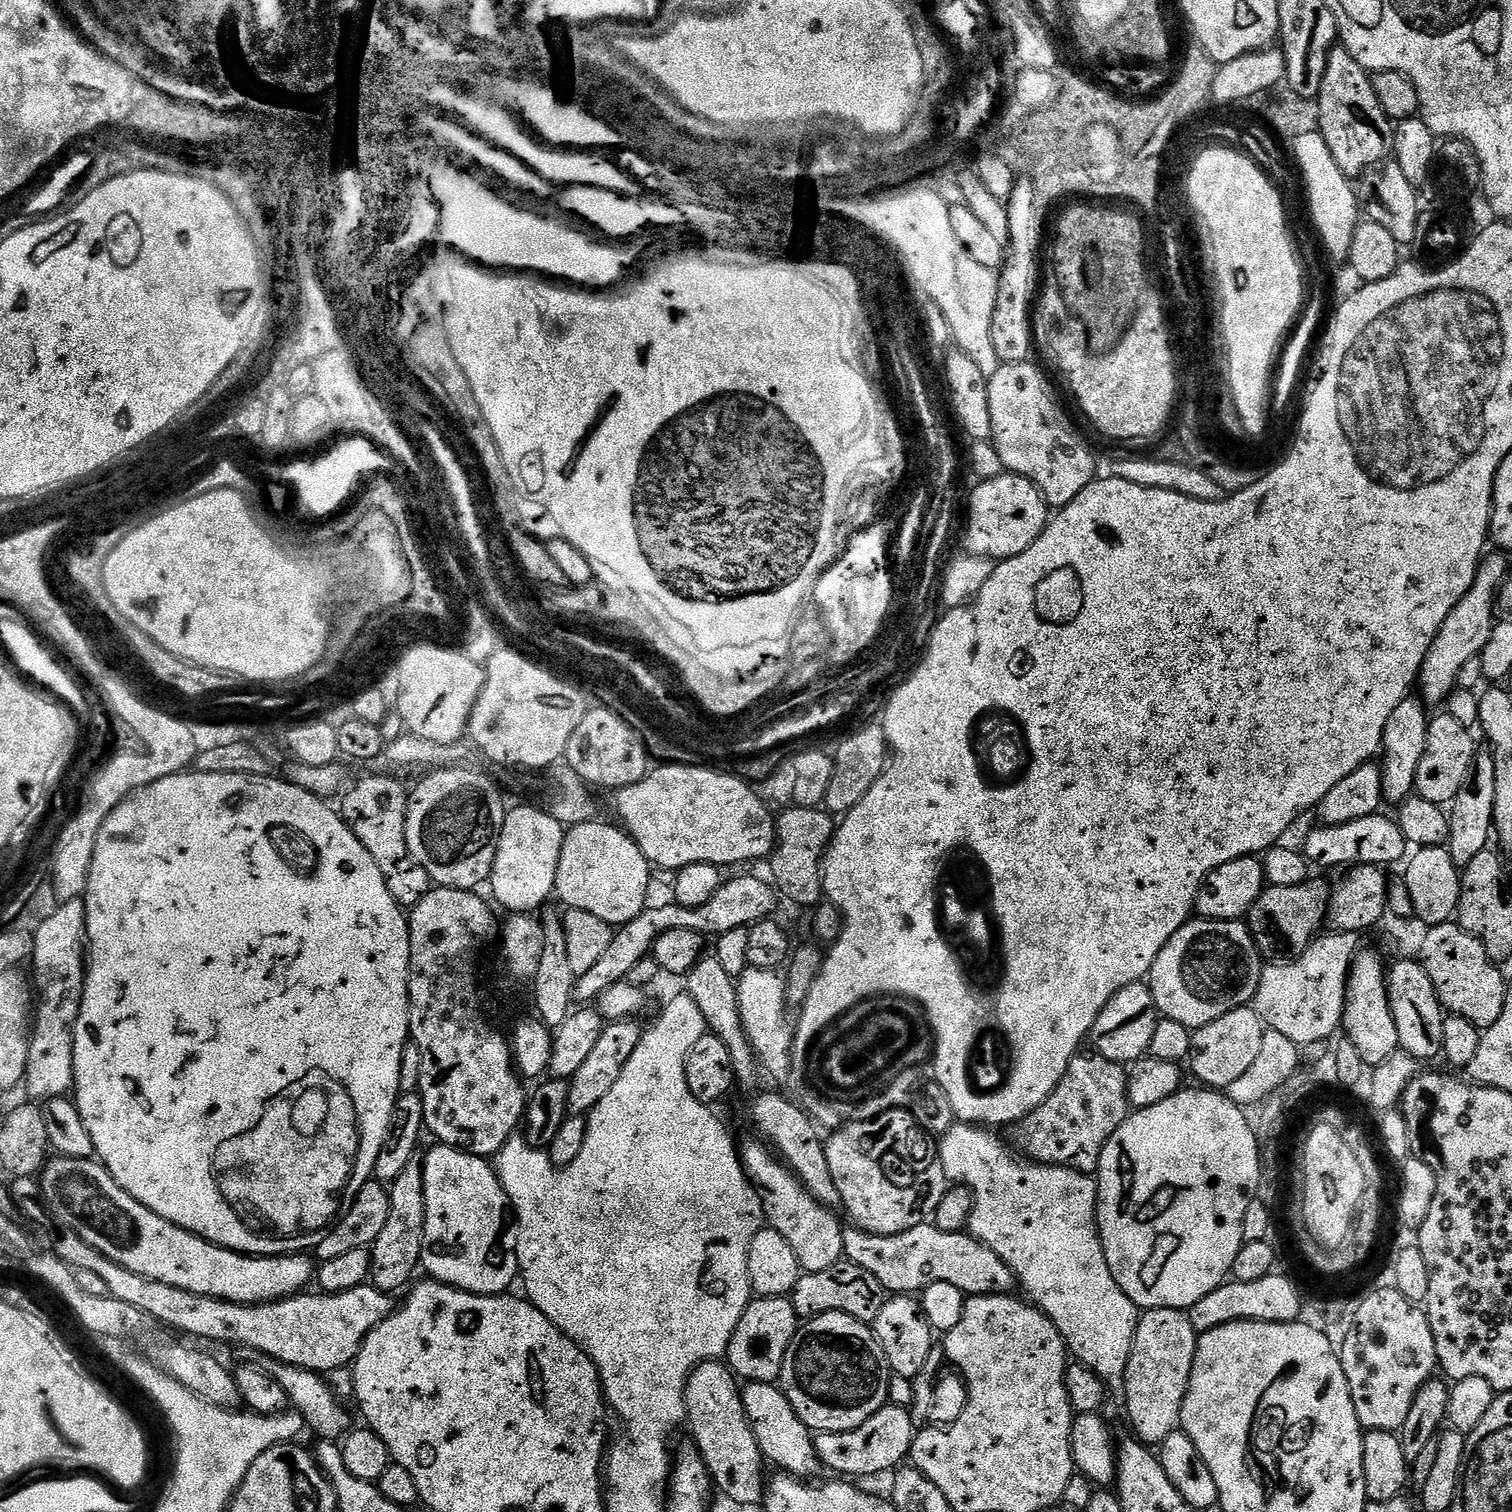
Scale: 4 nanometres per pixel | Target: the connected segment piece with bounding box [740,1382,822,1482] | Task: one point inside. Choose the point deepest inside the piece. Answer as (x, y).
(784, 1439)

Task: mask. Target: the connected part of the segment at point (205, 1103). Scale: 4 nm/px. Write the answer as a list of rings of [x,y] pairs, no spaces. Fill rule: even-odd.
[[[195,770],[177,772],[174,776],[165,776],[145,788],[138,789],[113,810],[102,822],[98,830],[94,846],[92,865],[89,868],[88,888],[83,894],[86,906],[86,926],[88,939],[86,948],[86,975],[84,977],[84,993],[78,1010],[76,1025],[72,1028],[72,1045],[74,1046],[74,1103],[81,1115],[82,1123],[90,1138],[93,1139],[93,1150],[99,1163],[142,1206],[154,1210],[158,1218],[166,1218],[166,1222],[174,1222],[182,1230],[194,1234],[198,1238],[208,1240],[231,1252],[242,1252],[245,1256],[291,1256],[304,1254],[314,1250],[322,1240],[336,1229],[336,1223],[354,1206],[354,1198],[358,1198],[358,1190],[367,1180],[373,1179],[378,1150],[386,1142],[386,1134],[390,1130],[390,1118],[394,1114],[394,1102],[401,1095],[400,1071],[402,1070],[402,1054],[410,1042],[408,1031],[408,971],[410,970],[410,930],[405,909],[390,894],[386,886],[386,878],[378,871],[374,858],[370,858],[366,846],[354,838],[350,826],[344,821],[335,807],[332,808],[327,799],[310,794],[298,786],[289,784],[287,779],[276,780],[275,775],[251,776],[250,774],[202,774]],[[274,827],[296,828],[309,839],[316,851],[318,861],[311,874],[301,874],[295,867],[284,861],[279,851],[272,844],[269,832]]]

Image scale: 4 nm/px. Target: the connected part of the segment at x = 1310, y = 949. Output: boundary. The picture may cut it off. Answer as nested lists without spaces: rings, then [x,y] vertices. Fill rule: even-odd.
[[[1326,932],[1314,939],[1299,958],[1265,965],[1252,1003],[1265,1027],[1281,1032],[1301,1047],[1329,1041],[1343,1023],[1348,974],[1360,940],[1357,932]]]

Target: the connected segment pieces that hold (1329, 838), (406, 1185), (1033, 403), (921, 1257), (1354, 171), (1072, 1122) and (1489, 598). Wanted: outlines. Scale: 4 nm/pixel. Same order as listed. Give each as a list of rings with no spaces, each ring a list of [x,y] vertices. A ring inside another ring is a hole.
[[[1385,814],[1354,818],[1342,826],[1316,826],[1316,829],[1304,840],[1302,851],[1309,865],[1320,868],[1347,869],[1358,864],[1373,864],[1375,868],[1384,868],[1396,864],[1409,855],[1410,845],[1402,834],[1399,823]]]
[[[419,1159],[412,1160],[398,1178],[391,1181],[388,1188],[390,1198],[390,1218],[382,1234],[372,1244],[370,1283],[373,1288],[399,1293],[399,1288],[407,1289],[413,1283],[412,1275],[421,1267],[422,1238],[426,1226],[426,1194],[424,1193],[424,1165]]]
[[[1033,362],[1001,364],[993,376],[988,377],[990,426],[993,446],[998,450],[1005,469],[1011,475],[1025,476],[1044,496],[1049,509],[1064,508],[1086,486],[1097,479],[1097,457],[1092,457],[1088,444],[1076,433],[1072,420],[1056,408],[1052,399],[1056,388],[1048,376]]]
[[[932,1222],[919,1224],[914,1226],[914,1230],[893,1236],[875,1236],[855,1226],[845,1227],[844,1256],[847,1263],[862,1266],[862,1270],[870,1270],[870,1274],[874,1274],[874,1278],[882,1282],[885,1293],[888,1294],[919,1294],[934,1282],[950,1282],[950,1286],[958,1286],[965,1297],[1006,1296],[1017,1287],[1015,1274],[1010,1266],[1006,1266],[1006,1262],[1002,1262],[1002,1258],[998,1258],[998,1254],[994,1254],[994,1250],[975,1240],[967,1231],[943,1232]]]
[[[1343,46],[1332,49],[1326,62],[1326,74],[1322,78],[1322,90],[1315,101],[1320,119],[1318,131],[1346,177],[1359,178],[1367,168],[1393,155],[1396,146],[1394,122],[1386,110],[1382,110],[1378,94],[1374,94],[1369,69],[1358,66],[1350,50]]]
[[[1099,1054],[1084,1055],[1073,1056],[1062,1082],[1058,1082],[1050,1098],[1046,1098],[1042,1106],[1038,1106],[1029,1116],[1025,1116],[1011,1129],[1011,1132],[1016,1139],[1015,1147],[1027,1159],[1038,1164],[1063,1164],[1074,1169],[1075,1172],[1092,1174],[1100,1167],[1100,1151],[1104,1149],[1114,1130],[1118,1130],[1118,1126],[1122,1126],[1124,1119],[1130,1115],[1128,1072],[1125,1065],[1107,1060]]]
[[[1489,551],[1476,567],[1476,577],[1470,590],[1460,599],[1458,606],[1454,606],[1454,610],[1450,610],[1446,622],[1442,622],[1420,667],[1418,692],[1420,688],[1421,694],[1419,693],[1419,695],[1425,705],[1443,705],[1448,696],[1457,689],[1458,670],[1462,670],[1462,666],[1466,666],[1466,662],[1470,662],[1470,658],[1479,656],[1486,646],[1486,642],[1490,642],[1492,625],[1498,616],[1500,588],[1504,584],[1504,577],[1510,572],[1507,559],[1509,560],[1509,557],[1503,551]]]

